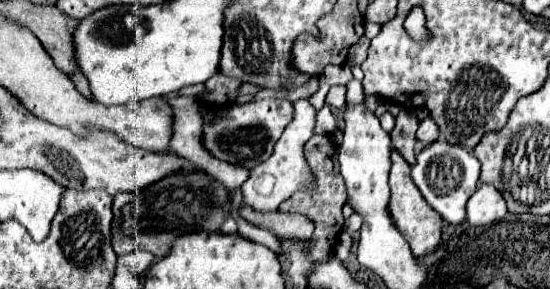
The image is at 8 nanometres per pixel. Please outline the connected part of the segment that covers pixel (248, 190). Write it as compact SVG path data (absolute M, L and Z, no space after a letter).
M310 96L308 98L300 98L296 102L292 102L294 106L294 116L292 122L286 126L282 138L276 142L274 152L268 160L260 162L256 168L250 170L248 180L242 184L242 194L244 194L244 204L256 212L268 214L268 212L276 212L278 206L288 200L294 192L298 190L310 190L314 192L316 186L316 178L310 170L310 164L304 156L304 144L310 140L310 136L314 134L314 126L316 126L316 108L310 104Z

